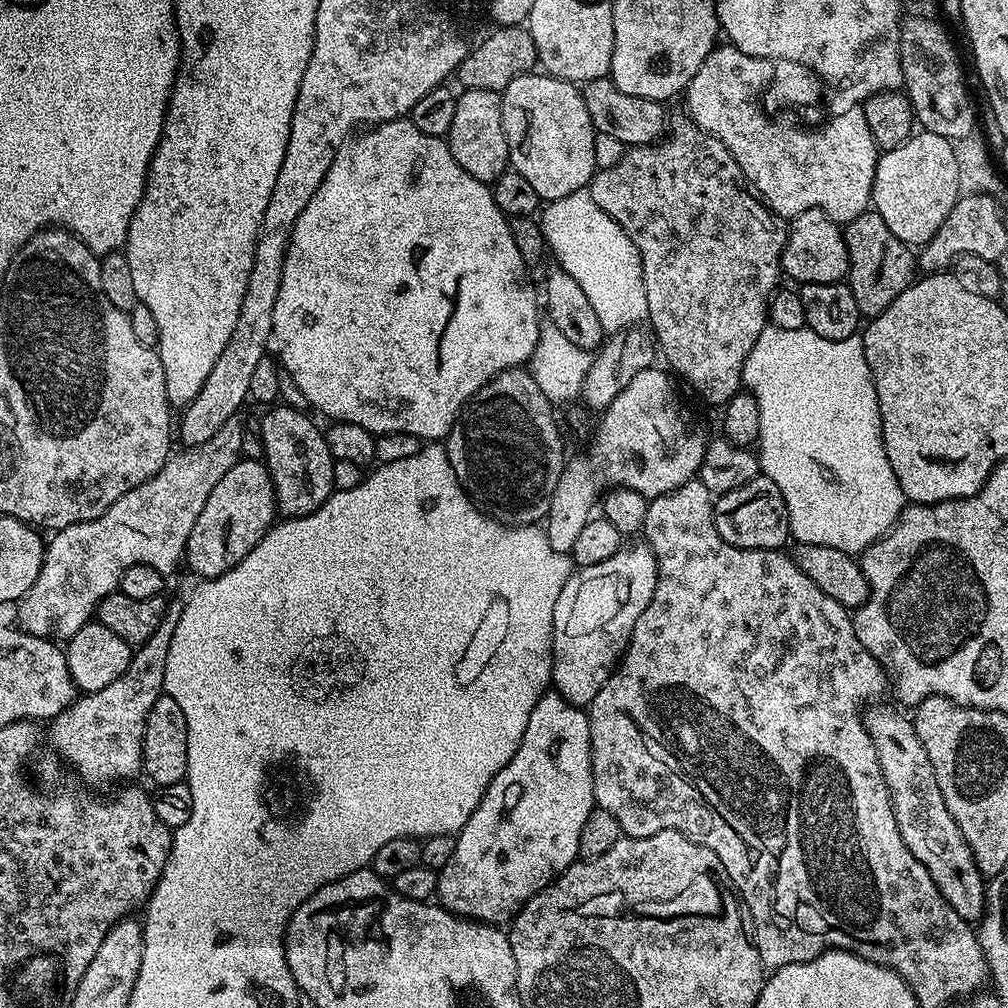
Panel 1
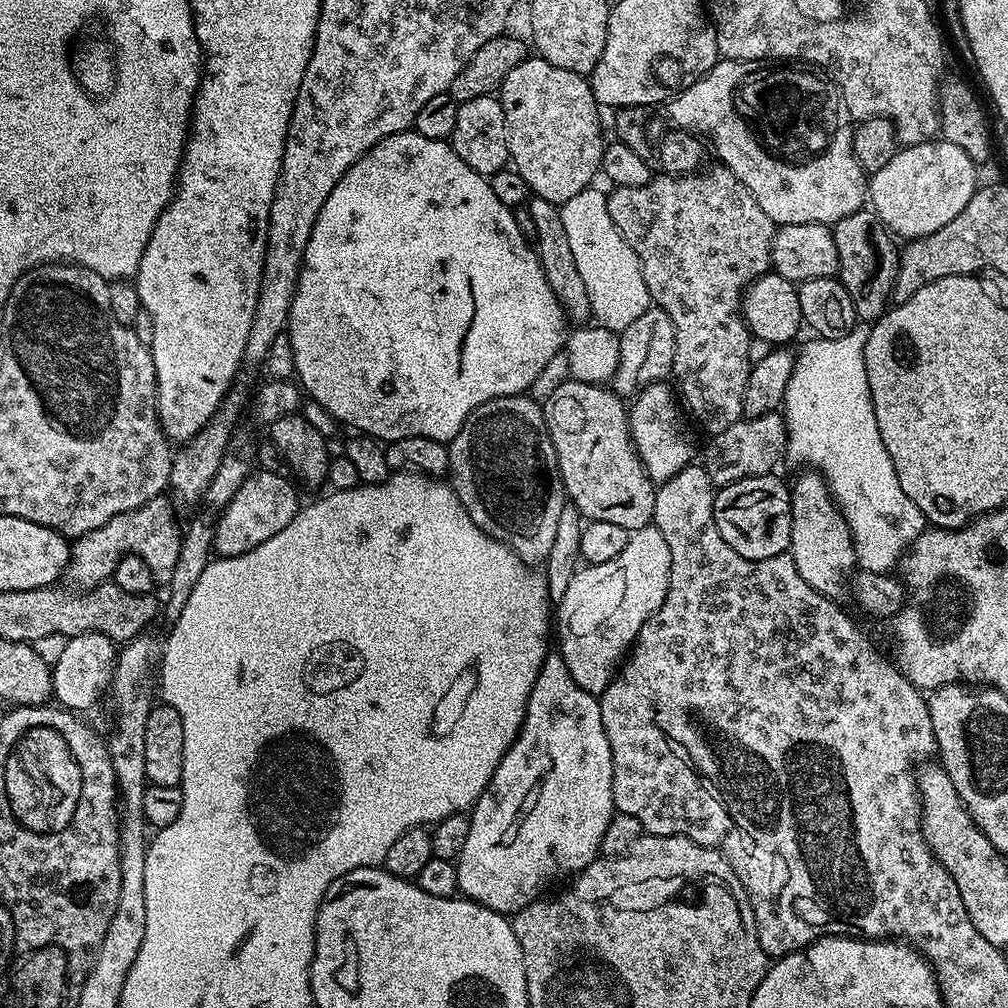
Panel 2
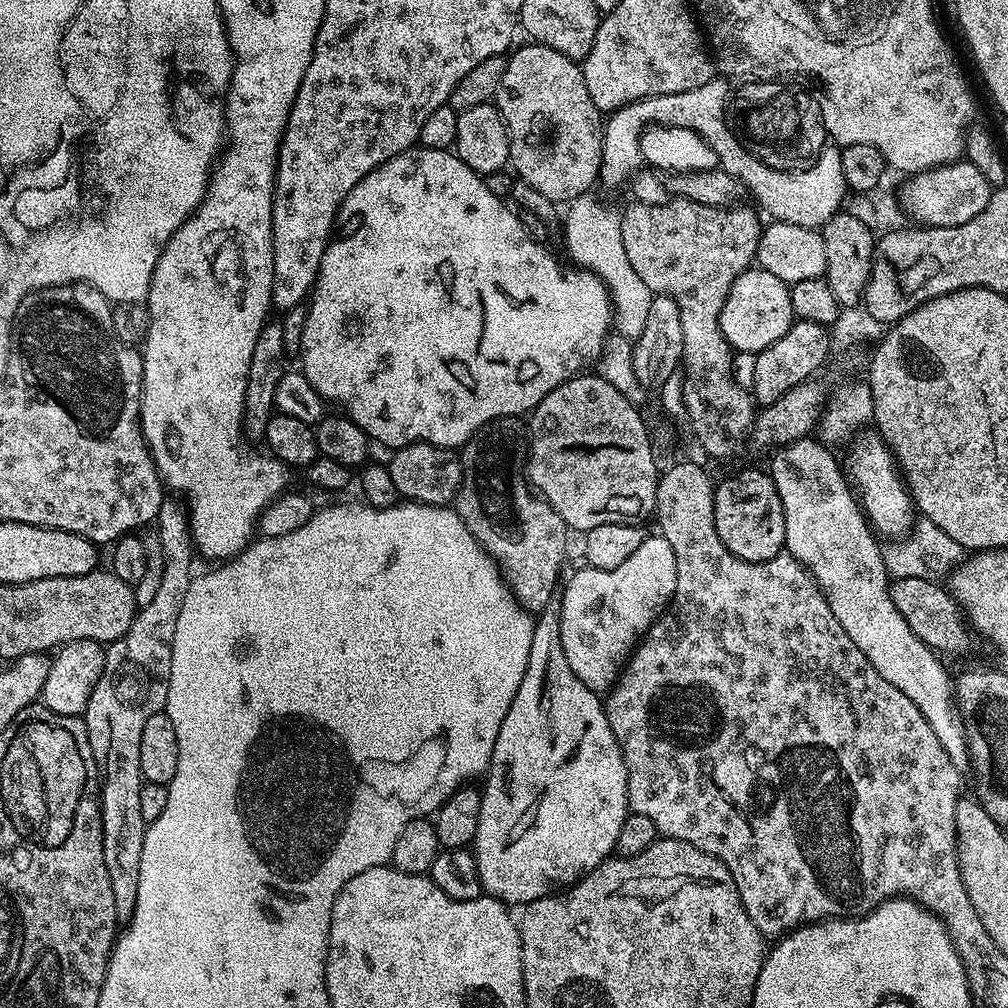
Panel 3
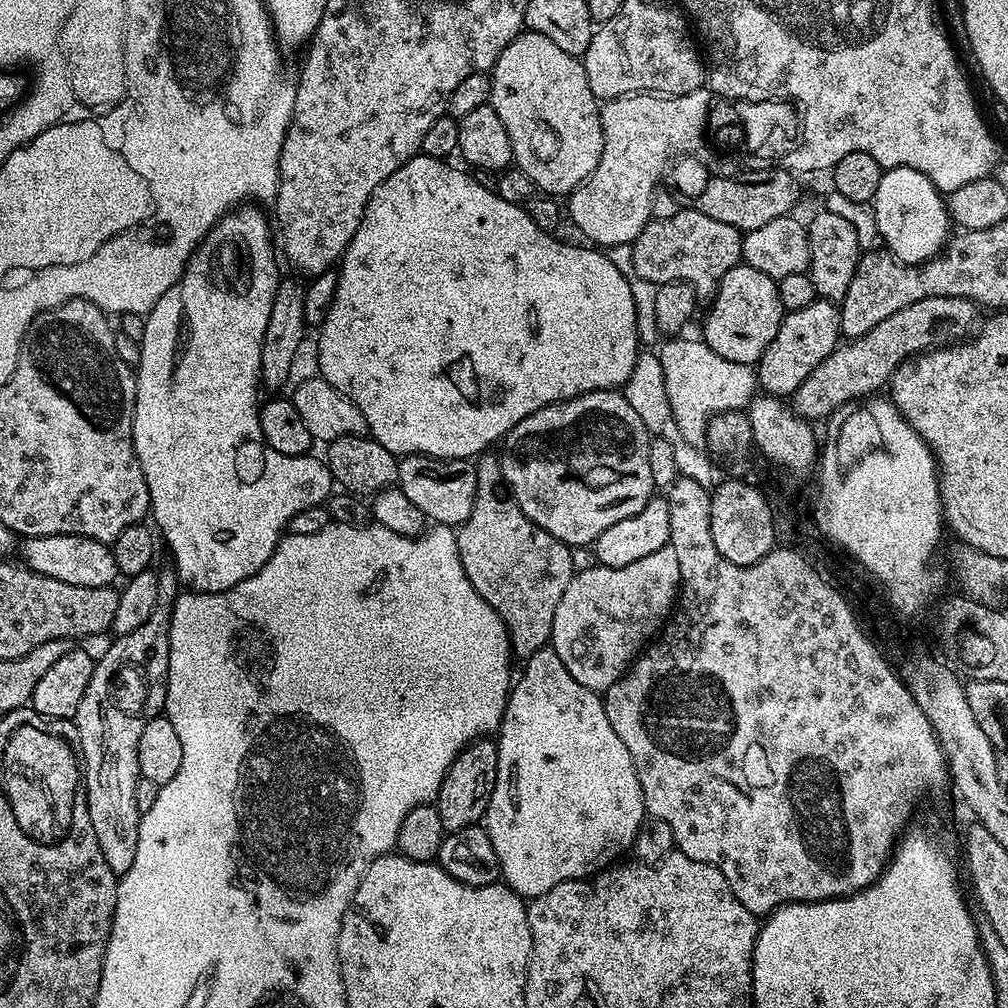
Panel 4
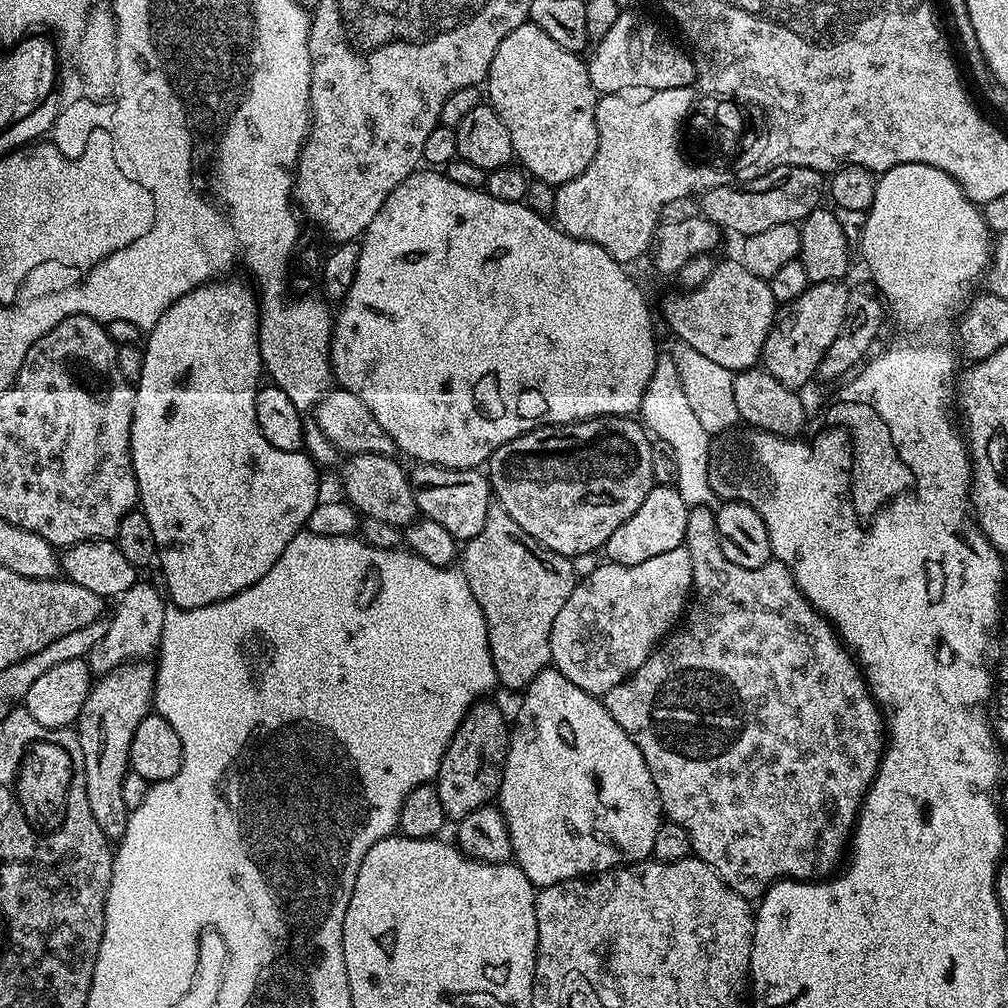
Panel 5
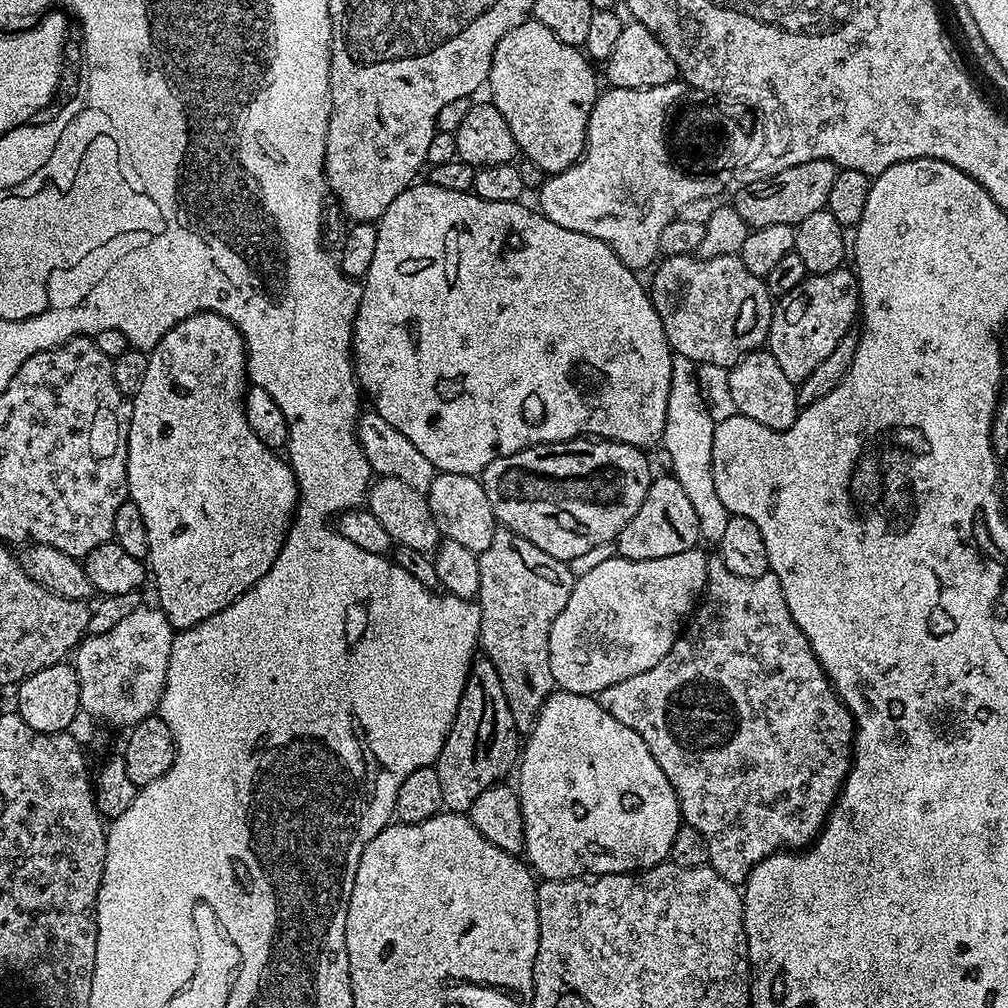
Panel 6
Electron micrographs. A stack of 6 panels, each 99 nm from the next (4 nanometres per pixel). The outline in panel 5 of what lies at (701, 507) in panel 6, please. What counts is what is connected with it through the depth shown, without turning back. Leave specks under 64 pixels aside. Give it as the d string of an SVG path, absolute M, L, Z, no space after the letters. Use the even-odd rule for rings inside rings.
M672 358L657 359L654 374L650 378L650 386L646 386L646 394L642 394L638 416L645 429L672 451L672 460L676 463L674 487L679 490L687 504L689 506L715 505L718 497L708 481L710 435L702 428L698 417L690 407Z

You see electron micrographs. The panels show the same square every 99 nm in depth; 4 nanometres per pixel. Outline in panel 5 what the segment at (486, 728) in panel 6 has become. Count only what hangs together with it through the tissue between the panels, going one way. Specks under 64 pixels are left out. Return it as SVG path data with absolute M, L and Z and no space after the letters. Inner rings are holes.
M479 701L469 709L439 764L434 787L438 790L445 817L452 822L485 807L499 793L510 728L506 726L503 714L488 702Z

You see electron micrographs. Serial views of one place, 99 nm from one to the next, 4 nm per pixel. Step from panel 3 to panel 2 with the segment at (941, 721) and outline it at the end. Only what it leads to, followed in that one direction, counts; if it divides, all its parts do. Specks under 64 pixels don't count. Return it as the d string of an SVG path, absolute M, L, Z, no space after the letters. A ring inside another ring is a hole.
M804 470L796 481L791 481L792 493L792 547L790 555L798 574L814 590L829 598L839 597L840 587L845 587L844 572L851 573L857 567L856 547L850 534L850 526L836 506L828 483L815 470Z

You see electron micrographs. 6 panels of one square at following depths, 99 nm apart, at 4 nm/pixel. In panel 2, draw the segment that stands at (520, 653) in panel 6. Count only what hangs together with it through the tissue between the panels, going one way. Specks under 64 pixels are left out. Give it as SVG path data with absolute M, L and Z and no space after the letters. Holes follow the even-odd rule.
M528 394L503 396L475 408L466 418L462 430L458 430L453 440L447 441L448 472L452 488L474 526L507 544L525 564L540 566L550 554L554 530L558 530L558 514L566 506L566 497L556 471L556 455L548 434L545 409L541 405L539 408L530 397Z

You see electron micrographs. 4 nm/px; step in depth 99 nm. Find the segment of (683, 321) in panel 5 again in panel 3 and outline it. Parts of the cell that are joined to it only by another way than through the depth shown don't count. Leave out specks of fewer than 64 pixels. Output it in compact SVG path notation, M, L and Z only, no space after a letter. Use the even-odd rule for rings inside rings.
M759 266L747 268L745 272L738 274L738 278L734 278L734 286L730 286L730 294L726 294L726 302L720 315L720 329L733 353L758 353L766 350L766 346L778 342L778 338L782 338L782 334L790 330L792 323L794 317L790 306L790 287L782 282L782 278L774 278L770 270Z

